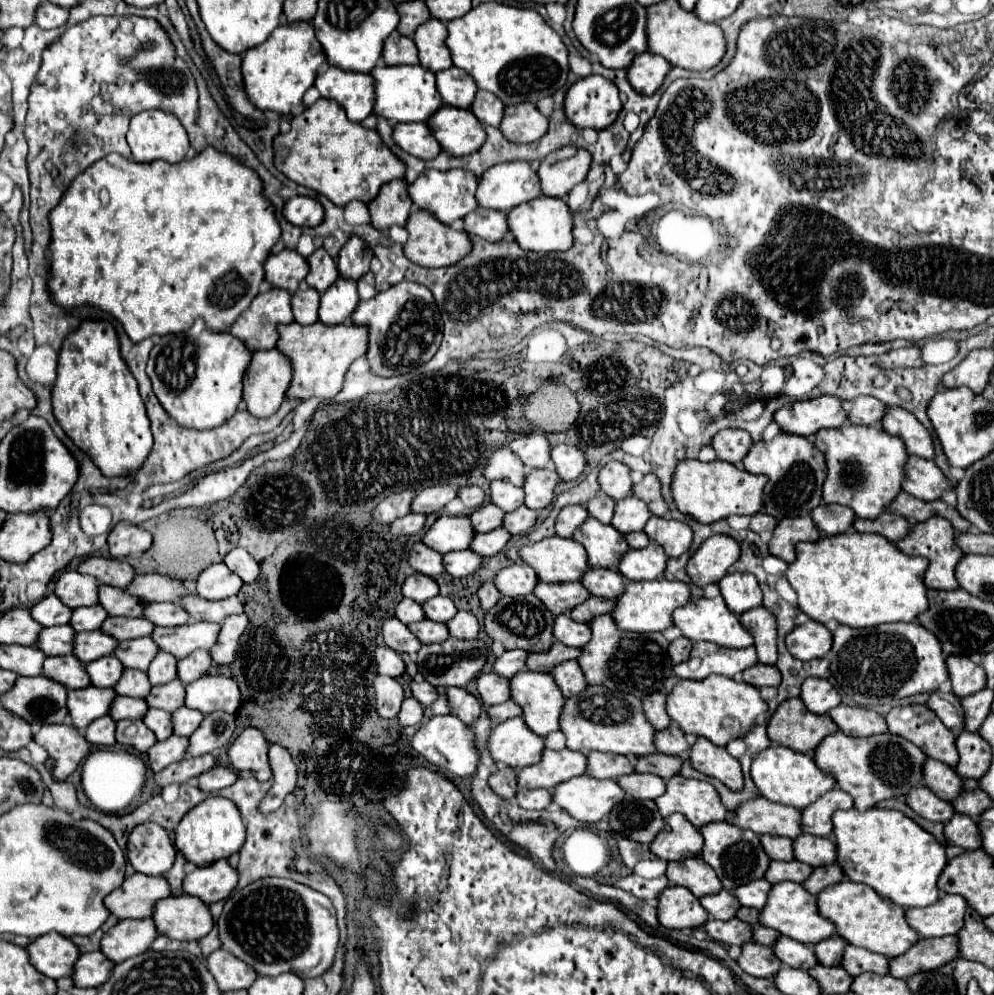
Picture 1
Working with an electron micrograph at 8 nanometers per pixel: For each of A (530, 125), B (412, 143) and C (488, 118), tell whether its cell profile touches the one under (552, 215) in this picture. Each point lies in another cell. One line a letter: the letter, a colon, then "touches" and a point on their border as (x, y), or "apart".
A: apart
B: apart
C: apart

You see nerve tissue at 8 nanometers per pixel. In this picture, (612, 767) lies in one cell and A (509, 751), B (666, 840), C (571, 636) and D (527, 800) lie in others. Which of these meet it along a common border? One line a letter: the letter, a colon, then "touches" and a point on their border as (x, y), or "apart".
A: apart
B: apart
C: apart
D: apart

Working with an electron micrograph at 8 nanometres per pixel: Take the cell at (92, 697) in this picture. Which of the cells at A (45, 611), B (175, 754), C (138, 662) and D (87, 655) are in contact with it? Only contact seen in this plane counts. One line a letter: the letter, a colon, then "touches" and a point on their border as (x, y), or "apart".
A: apart
B: apart
C: apart
D: apart

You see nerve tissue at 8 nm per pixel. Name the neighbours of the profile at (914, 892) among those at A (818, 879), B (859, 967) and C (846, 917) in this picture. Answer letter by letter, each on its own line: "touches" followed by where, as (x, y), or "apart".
A: touches (841, 869)
B: apart
C: touches (876, 892)

